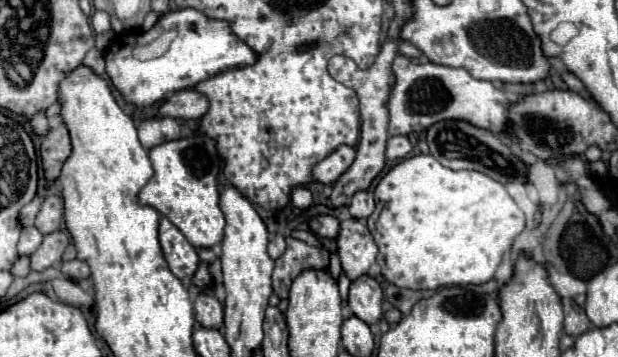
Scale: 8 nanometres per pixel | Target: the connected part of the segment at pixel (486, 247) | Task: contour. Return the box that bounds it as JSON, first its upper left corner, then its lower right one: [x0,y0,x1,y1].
[372,153,526,289]

